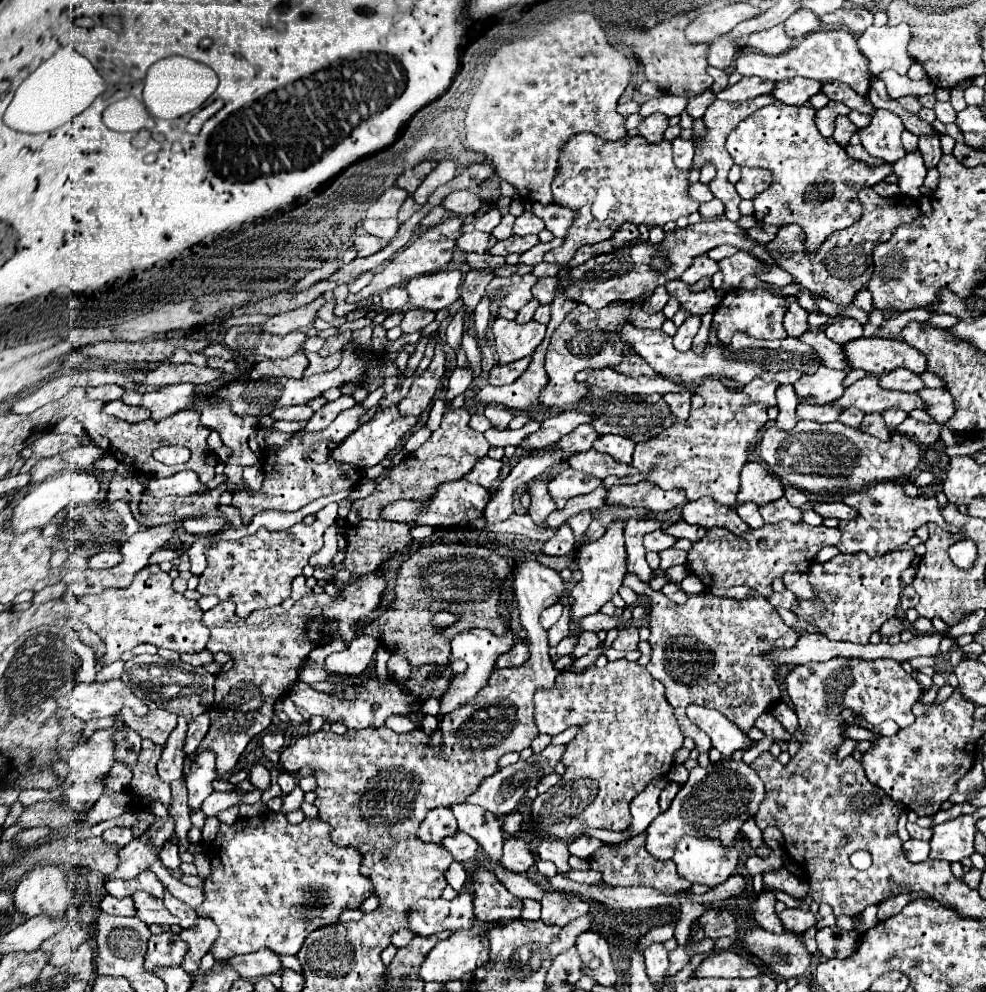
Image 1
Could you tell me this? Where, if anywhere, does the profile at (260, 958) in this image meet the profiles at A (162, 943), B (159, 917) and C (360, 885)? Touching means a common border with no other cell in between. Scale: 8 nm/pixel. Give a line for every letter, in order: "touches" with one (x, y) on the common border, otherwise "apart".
A: apart
B: apart
C: touches (254, 951)

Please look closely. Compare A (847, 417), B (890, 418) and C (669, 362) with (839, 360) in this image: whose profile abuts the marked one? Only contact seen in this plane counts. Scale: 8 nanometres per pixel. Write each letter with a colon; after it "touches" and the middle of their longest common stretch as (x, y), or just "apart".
A: apart
B: apart
C: touches (812, 349)

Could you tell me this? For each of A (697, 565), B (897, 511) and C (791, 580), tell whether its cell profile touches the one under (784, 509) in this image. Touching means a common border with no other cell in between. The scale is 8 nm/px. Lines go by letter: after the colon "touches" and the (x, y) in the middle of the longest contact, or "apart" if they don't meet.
A: touches (782, 520)
B: apart
C: apart

